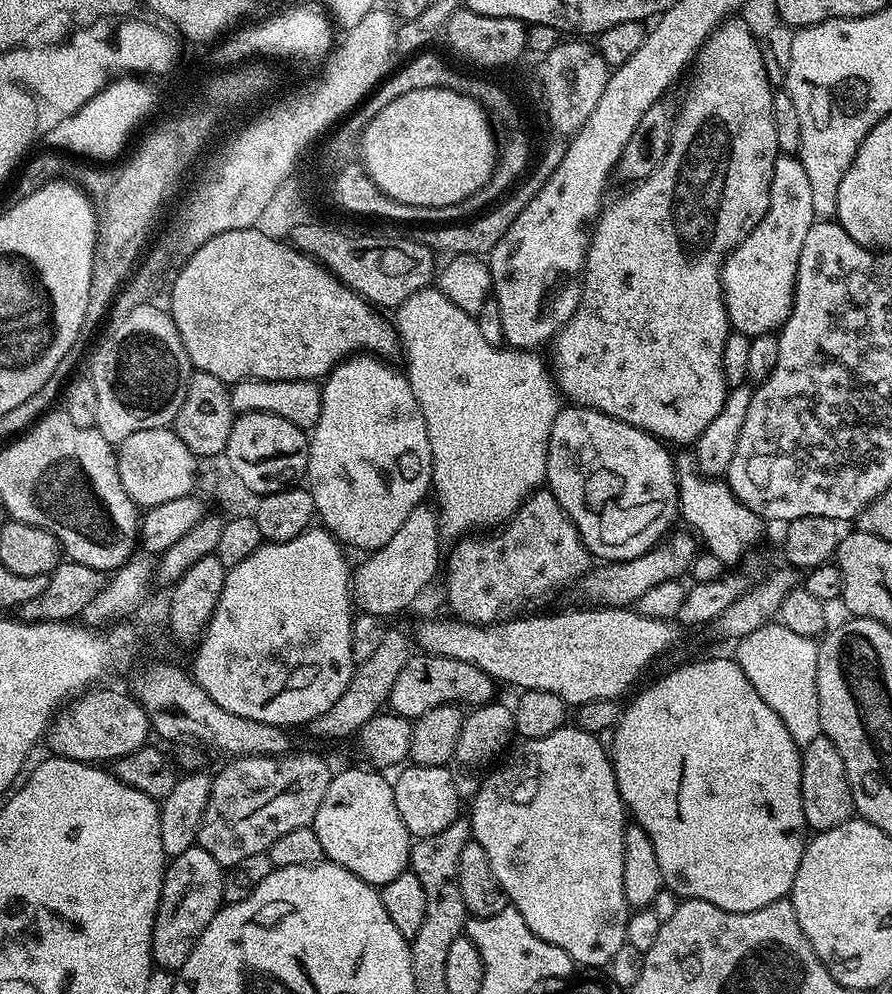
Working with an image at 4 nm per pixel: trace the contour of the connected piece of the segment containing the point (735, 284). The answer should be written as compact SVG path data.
M788 154L777 155L766 214L746 239L728 253L722 269L724 304L728 307L728 323L735 331L750 338L762 336L775 333L788 319L802 242L815 216L804 161Z

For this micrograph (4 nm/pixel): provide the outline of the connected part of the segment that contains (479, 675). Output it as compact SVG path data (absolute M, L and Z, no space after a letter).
M431 654L413 655L402 666L398 679L394 681L390 708L397 716L415 718L435 708L470 704L479 706L493 699L491 676L472 664L470 660L456 660L453 656L434 656Z

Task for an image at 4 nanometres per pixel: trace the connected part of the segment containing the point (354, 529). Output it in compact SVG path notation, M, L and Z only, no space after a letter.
M348 360L343 364L337 364L323 381L322 391L320 393L320 417L318 418L316 427L311 429L308 442L306 487L308 493L312 495L312 502L316 507L315 515L318 517L319 523L327 528L340 541L341 545L347 546L349 549L352 547L375 550L386 546L386 542L390 542L390 538L394 538L394 534L398 534L402 522L406 522L406 518L414 509L421 507L423 500L420 499L426 494L429 495L430 485L432 483L432 455L430 454L430 444L428 442L424 420L421 418L420 411L416 406L412 387L408 385L407 375L403 371L390 374L382 366L374 366L370 362L358 361Z

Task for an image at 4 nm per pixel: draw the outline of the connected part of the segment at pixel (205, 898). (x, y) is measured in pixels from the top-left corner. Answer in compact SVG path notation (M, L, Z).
M199 846L171 857L164 870L162 894L152 931L152 959L157 969L179 970L184 965L196 939L222 906L224 873L225 869L214 856Z

